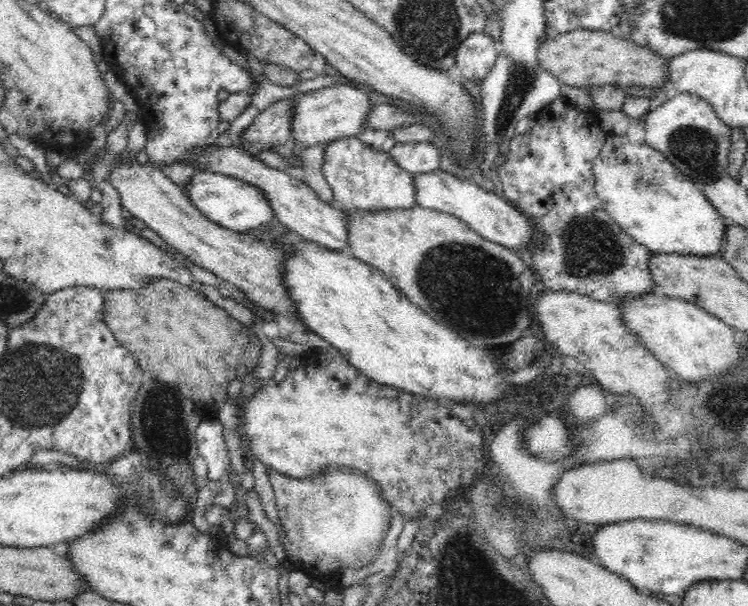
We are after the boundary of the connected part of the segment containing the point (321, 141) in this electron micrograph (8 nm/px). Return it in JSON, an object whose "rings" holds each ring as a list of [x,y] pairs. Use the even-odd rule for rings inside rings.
{"rings":[[[341,81],[331,82],[324,88],[296,93],[293,98],[293,115],[291,120],[292,132],[298,148],[305,149],[319,145],[330,144],[340,138],[348,138],[361,133],[364,123],[371,113],[372,105],[368,98],[367,89],[358,84]]]}

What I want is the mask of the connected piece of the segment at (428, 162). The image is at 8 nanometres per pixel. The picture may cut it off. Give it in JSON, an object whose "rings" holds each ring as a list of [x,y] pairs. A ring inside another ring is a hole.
{"rings":[[[432,142],[396,143],[389,151],[392,160],[407,173],[431,173],[440,168],[440,152]]]}

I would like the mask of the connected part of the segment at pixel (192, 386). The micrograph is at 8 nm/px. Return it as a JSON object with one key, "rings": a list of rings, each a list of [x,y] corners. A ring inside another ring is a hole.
{"rings":[[[158,277],[144,282],[144,286],[138,288],[138,290],[130,290],[128,288],[126,290],[108,290],[103,292],[105,299],[104,321],[106,321],[106,324],[108,324],[108,327],[110,327],[114,336],[118,339],[120,345],[127,348],[133,355],[136,355],[138,366],[140,366],[144,372],[150,373],[150,375],[159,382],[166,382],[166,384],[188,390],[188,398],[192,398],[192,400],[198,402],[198,404],[204,402],[210,410],[212,410],[212,408],[214,408],[214,410],[222,408],[228,400],[228,387],[230,386],[230,383],[236,379],[244,380],[244,378],[251,374],[253,372],[252,370],[258,366],[258,362],[260,362],[260,352],[262,352],[262,345],[260,344],[258,336],[252,331],[252,328],[247,327],[238,320],[232,318],[226,310],[218,308],[218,306],[210,302],[210,300],[207,300],[205,295],[193,286],[180,285],[178,282],[169,279],[160,279]]]}

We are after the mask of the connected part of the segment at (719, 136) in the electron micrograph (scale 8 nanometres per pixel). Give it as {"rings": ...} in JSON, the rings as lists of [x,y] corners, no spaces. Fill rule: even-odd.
{"rings":[[[680,93],[644,116],[645,142],[664,153],[696,188],[703,192],[706,182],[728,169],[732,128],[726,126],[708,101],[692,93]]]}

